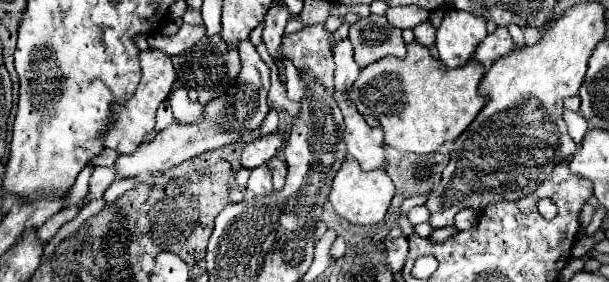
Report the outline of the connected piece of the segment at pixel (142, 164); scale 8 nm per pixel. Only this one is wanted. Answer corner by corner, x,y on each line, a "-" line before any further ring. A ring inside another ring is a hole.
249,40
239,42
237,50
239,50
239,58
241,58
241,72
239,72
239,76
235,78
233,90
229,88
229,104
213,104
213,100
211,100
211,104
203,104
203,106
211,106
211,110
209,110
209,114
207,114
211,120
205,122
205,120
201,118
201,120
195,122
195,124
173,122
171,126
167,126
167,128
163,128
161,132
157,132
157,136
155,136
151,142
143,142
133,154
129,154
129,156
123,156
123,154
121,154
121,156
117,158
117,162
115,162
115,168
113,166
96,167
95,170
93,170
93,174
91,174
91,178
89,178
89,192
87,192
87,196
85,196
81,202
77,202
77,204
65,208
65,210
57,212
55,216
51,216
51,218
39,228
39,238
45,240
45,242
49,242
65,222
71,222
71,220
79,214
79,210
81,210
85,204
89,204
91,200
101,198
103,192
113,184
115,172
117,172
117,178
139,178
139,176
143,176
143,174
163,172
163,170
169,170
169,168
173,168
173,166
177,166
177,164
181,164
181,162
185,162
185,160
189,160
189,158
195,158
195,156
199,156
199,154
203,154
203,152
207,152
207,150
221,148
221,146
225,146
225,144
233,144
233,142
241,140
241,136
243,136
245,130
255,130
255,128
259,128
261,122
265,120
267,112
269,112
269,104
267,104
269,68
267,68
267,64
261,60
261,56
255,52
255,46
253,46
-
215,106
217,106
217,108
219,108
219,106
223,108
223,110
221,110
221,112
225,112
223,120
217,118
219,114
215,114

